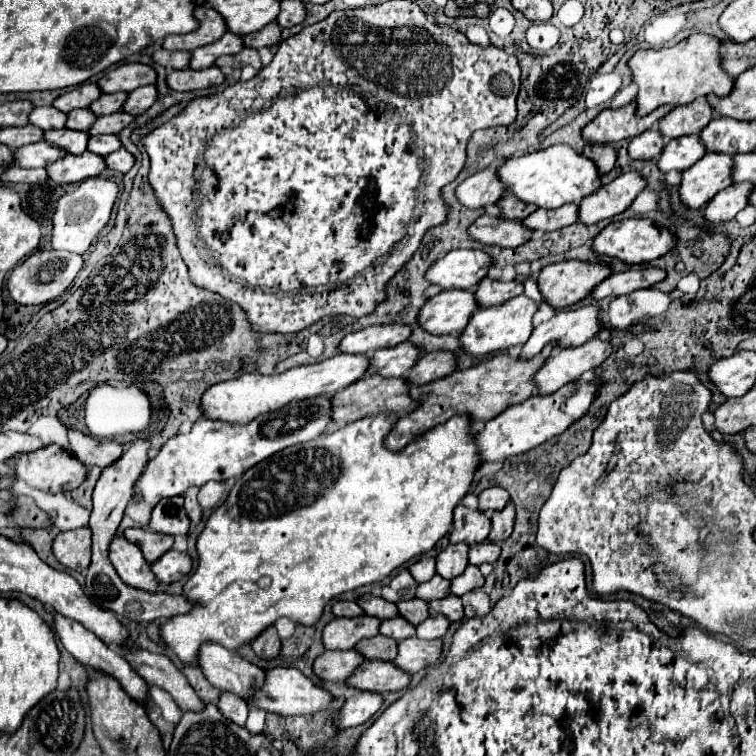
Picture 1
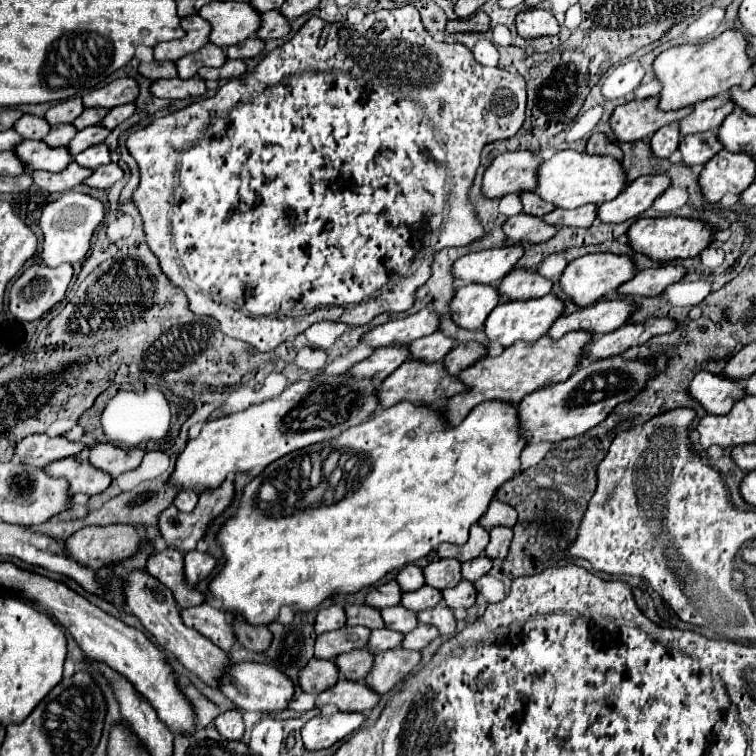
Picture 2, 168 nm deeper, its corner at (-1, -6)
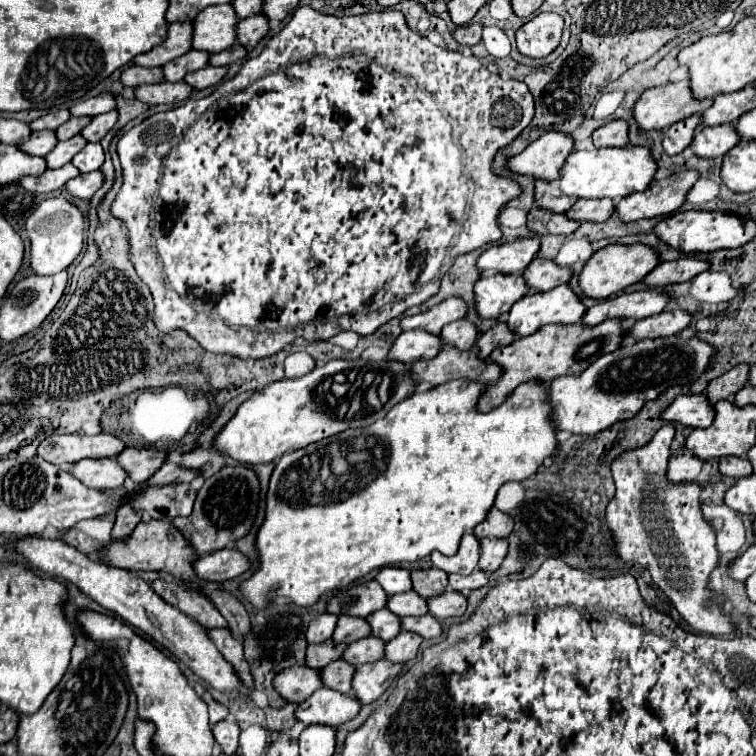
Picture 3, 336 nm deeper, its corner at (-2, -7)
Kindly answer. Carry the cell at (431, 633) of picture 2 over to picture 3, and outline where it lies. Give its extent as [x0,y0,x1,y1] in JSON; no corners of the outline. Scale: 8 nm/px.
[384,630,422,664]

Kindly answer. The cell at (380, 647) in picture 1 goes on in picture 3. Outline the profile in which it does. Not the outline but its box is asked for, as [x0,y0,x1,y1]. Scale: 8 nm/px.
[320,658,354,694]

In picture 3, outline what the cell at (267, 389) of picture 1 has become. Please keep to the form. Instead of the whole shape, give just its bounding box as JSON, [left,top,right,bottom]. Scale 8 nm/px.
[388,328,442,362]

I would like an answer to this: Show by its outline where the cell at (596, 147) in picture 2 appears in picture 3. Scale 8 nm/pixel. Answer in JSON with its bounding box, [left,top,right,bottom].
[592,120,628,148]

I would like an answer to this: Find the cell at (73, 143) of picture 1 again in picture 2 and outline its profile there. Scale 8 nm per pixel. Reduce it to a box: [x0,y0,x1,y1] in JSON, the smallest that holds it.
[15,141,75,171]

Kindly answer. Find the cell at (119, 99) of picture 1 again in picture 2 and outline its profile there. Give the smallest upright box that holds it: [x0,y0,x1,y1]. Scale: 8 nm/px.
[73,107,107,129]

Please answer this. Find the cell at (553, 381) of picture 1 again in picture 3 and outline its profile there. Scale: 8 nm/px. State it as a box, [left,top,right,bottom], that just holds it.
[628,306,692,340]

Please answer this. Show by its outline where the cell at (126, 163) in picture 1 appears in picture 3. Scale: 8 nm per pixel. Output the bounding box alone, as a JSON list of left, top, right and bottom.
[64,170,104,200]

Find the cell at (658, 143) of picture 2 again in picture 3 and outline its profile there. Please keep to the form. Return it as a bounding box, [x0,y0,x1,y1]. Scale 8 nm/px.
[664,114,702,156]

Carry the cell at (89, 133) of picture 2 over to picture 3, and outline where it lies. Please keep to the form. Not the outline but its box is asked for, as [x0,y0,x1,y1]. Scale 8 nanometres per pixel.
[44,134,86,170]

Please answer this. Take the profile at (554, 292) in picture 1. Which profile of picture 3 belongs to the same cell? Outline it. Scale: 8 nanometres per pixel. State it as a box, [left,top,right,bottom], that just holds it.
[580,244,660,300]

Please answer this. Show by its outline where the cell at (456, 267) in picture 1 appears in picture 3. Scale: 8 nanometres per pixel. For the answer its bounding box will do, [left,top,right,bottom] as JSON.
[478,238,540,274]

